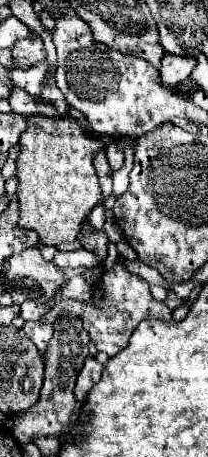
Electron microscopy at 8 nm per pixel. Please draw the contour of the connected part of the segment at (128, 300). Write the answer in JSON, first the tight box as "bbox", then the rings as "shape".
{"bbox":[41,265,172,357],"shape":[[[114,265],[114,269],[110,273],[102,275],[102,279],[94,287],[90,301],[79,302],[72,299],[61,299],[50,312],[41,318],[41,321],[53,324],[65,312],[70,315],[82,315],[84,329],[92,337],[96,349],[108,353],[110,357],[114,357],[118,351],[122,351],[128,345],[128,339],[140,321],[144,321],[148,317],[162,319],[162,321],[172,319],[172,311],[164,303],[156,301],[150,295],[148,283],[144,283],[140,277],[128,273],[120,265]]]}

